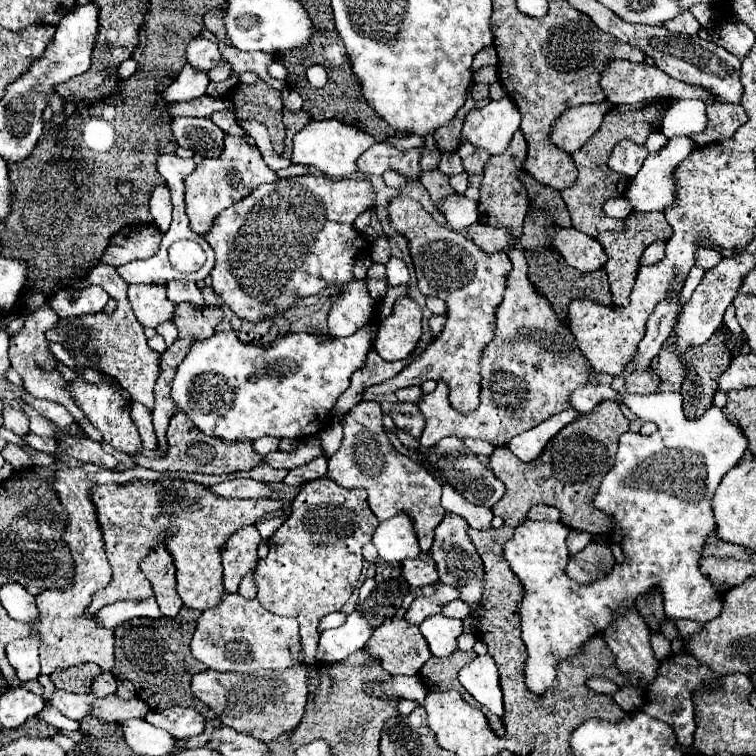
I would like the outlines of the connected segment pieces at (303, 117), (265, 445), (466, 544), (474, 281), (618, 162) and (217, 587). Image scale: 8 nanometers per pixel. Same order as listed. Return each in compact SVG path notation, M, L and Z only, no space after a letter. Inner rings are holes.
M284 108L284 124L286 124L286 148L284 148L284 154L286 158L292 156L292 138L296 132L300 132L308 122L310 122L310 114L304 112L304 110L298 110L298 112L290 112L288 108Z
M266 436L253 441L255 451L260 455L267 455L279 449L280 440L271 436Z
M446 512L438 528L434 530L434 542L430 546L430 554L436 562L436 570L440 576L440 582L450 584L460 590L460 600L464 600L470 606L470 616L464 618L464 632L474 634L478 626L478 612L472 608L478 606L482 598L482 580L484 580L484 570L482 570L482 560L474 548L474 544L468 538L468 524L462 516L454 512Z
M398 194L388 204L388 224L394 232L408 240L414 262L418 290L424 296L438 296L446 302L446 324L438 338L398 376L368 388L362 400L378 400L398 388L422 384L426 380L444 380L448 384L448 400L454 410L468 414L480 404L480 356L484 346L494 338L494 312L506 288L506 276L512 268L504 252L482 252L470 238L456 230L440 226L416 200Z
M622 140L618 144L618 148L614 148L610 152L610 158L606 162L606 166L612 170L612 172L618 172L622 176L636 176L638 170L642 168L644 160L648 156L648 150L646 146L642 144L634 144L632 140Z
M178 478L92 486L90 494L104 536L104 550L114 570L112 582L104 590L98 590L94 594L92 604L86 610L86 614L90 616L106 604L114 604L118 600L144 600L154 594L152 585L144 578L138 564L162 540L162 534L166 534L164 544L176 564L178 596L182 598L182 604L200 612L214 608L224 594L220 562L220 548L224 546L224 542L242 526L260 522L262 516L278 510L292 510L292 500L286 498L220 498L208 492L202 484L184 482Z

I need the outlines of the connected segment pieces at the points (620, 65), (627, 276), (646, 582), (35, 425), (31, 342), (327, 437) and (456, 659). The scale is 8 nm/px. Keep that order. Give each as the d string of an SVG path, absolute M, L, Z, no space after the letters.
M614 60L606 66L602 72L602 88L606 92L606 98L610 104L636 104L642 100L654 100L654 98L698 98L706 104L716 102L706 88L694 88L692 84L682 84L674 78L670 78L666 72L662 72L658 66L648 64L632 64L626 60Z
M630 212L630 216L624 218L622 232L602 232L596 236L596 240L602 244L602 248L608 256L604 270L608 274L614 306L630 304L630 292L632 292L632 284L634 284L638 268L640 268L638 262L640 262L644 248L658 242L658 240L668 240L670 236L672 236L672 228L666 222L664 212Z
M588 384L582 390L578 388L570 394L570 408L574 408L580 414L588 414L596 406L596 402L608 399L618 400L618 398L637 417L650 417L650 422L657 423L658 432L652 436L642 436L642 434L620 436L616 464L602 478L602 484L592 500L592 504L604 514L608 514L616 524L616 530L610 536L610 548L616 558L612 572L608 572L602 580L596 580L594 584L588 584L588 586L570 580L565 572L570 556L566 545L570 529L560 522L524 520L514 530L514 536L504 542L504 548L502 548L504 558L510 564L510 570L518 576L524 588L524 596L518 604L522 640L528 652L528 658L524 662L524 684L536 696L542 696L554 684L556 666L562 660L578 656L584 644L592 636L602 634L606 626L610 626L616 620L616 614L634 606L636 598L646 594L648 590L654 590L654 588L660 590L668 620L688 618L696 622L708 622L708 620L714 620L722 610L722 594L718 594L710 584L710 580L700 574L698 562L700 562L700 550L704 546L704 540L716 530L712 496L720 480L724 478L724 474L732 470L740 462L740 458L746 454L748 442L742 436L742 430L726 420L722 408L712 406L700 418L694 418L694 420L686 418L682 414L682 396L678 392L630 396L630 394L619 393L604 384Z
M22 404L22 410L26 412L26 416L30 418L30 430L34 430L34 434L38 436L46 436L46 438L56 438L58 436L58 428L54 428L44 416L40 416L34 408L30 408L28 404Z
M42 304L40 308L36 308L34 312L30 312L26 316L26 322L24 326L20 328L20 332L16 332L12 338L10 338L10 362L12 362L12 368L22 376L24 380L24 390L28 390L34 398L44 398L44 400L52 400L52 402L58 402L58 404L64 404L68 408L68 412L74 416L74 420L80 422L80 428L86 432L86 436L90 436L92 440L96 442L102 442L102 434L86 420L86 416L80 412L80 408L74 404L72 396L70 396L70 382L66 382L62 378L62 374L58 372L58 364L60 360L50 352L48 348L48 340L46 340L46 330L52 330L56 324L58 324L60 316L52 310L50 304Z
M332 422L328 428L320 432L320 440L322 440L326 456L332 456L342 442L342 426L338 422Z
M456 650L454 654L446 656L446 658L438 658L438 656L432 656L420 670L420 678L424 682L424 686L430 690L430 692L444 692L444 690L456 690L462 694L462 698L472 704L472 706L478 706L472 696L464 690L464 686L458 682L458 670L462 666L466 666L468 662L472 662L476 658L476 652L474 650L468 650L468 652L460 652Z

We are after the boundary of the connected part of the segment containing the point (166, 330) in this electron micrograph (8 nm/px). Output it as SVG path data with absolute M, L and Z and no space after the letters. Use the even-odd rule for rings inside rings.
M166 322L166 324L158 324L158 330L156 330L162 338L164 338L164 342L166 342L166 346L170 346L174 340L176 340L176 336L178 336L178 332L176 332L176 328L174 328L174 324L172 322Z

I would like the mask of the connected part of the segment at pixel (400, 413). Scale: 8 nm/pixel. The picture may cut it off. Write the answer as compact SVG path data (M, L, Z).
M394 402L390 408L390 418L394 420L396 428L408 432L414 438L422 436L422 428L424 428L424 416L418 408L418 404L414 402Z

